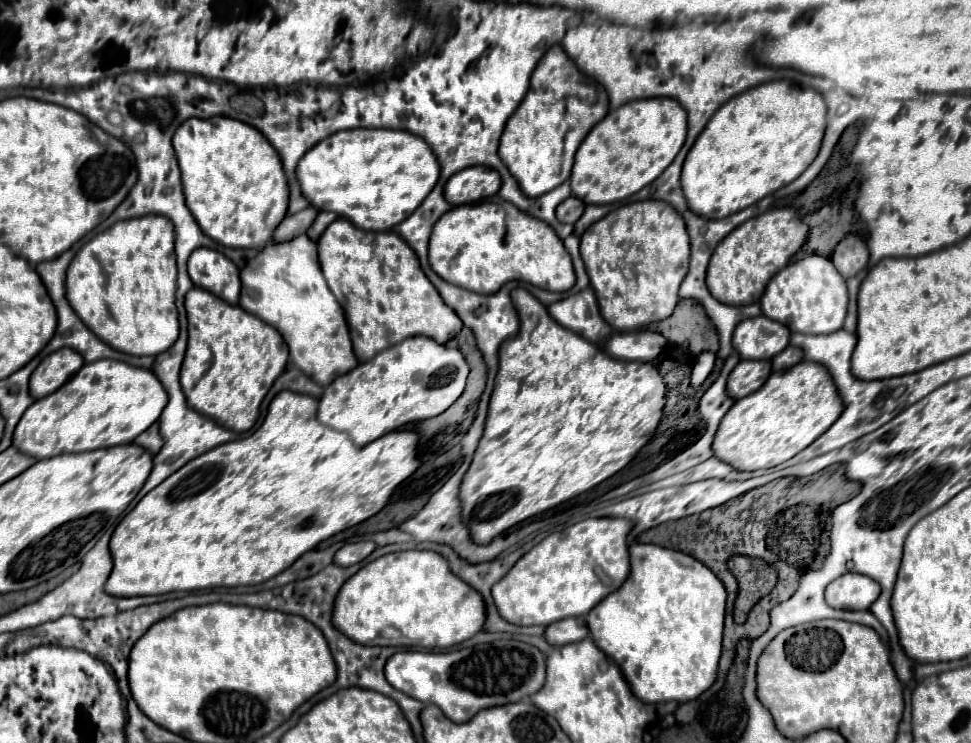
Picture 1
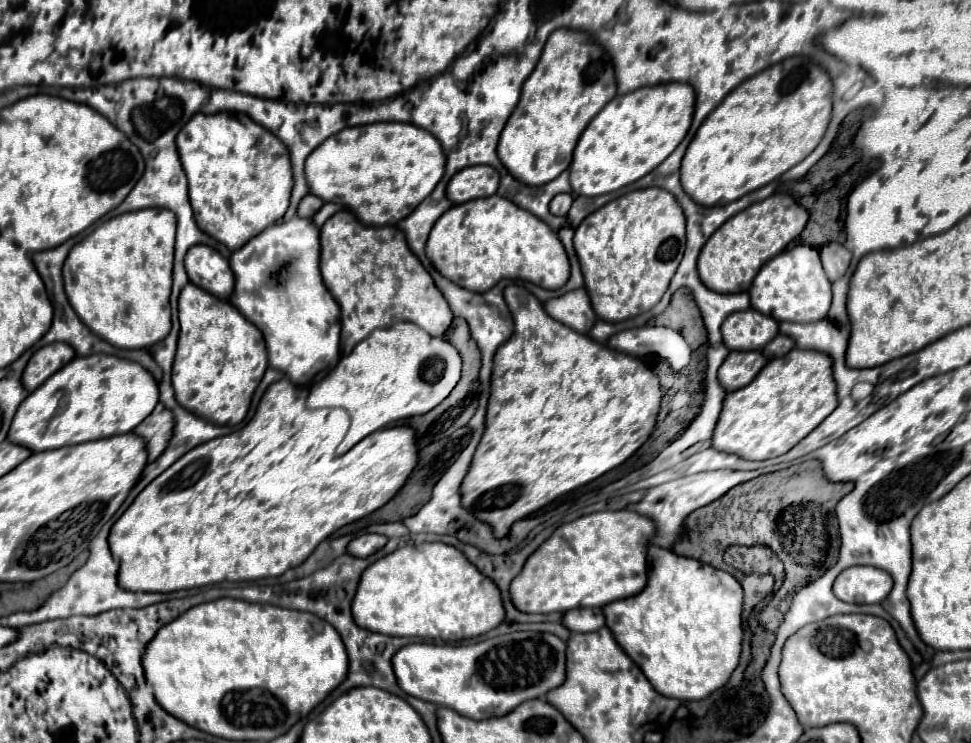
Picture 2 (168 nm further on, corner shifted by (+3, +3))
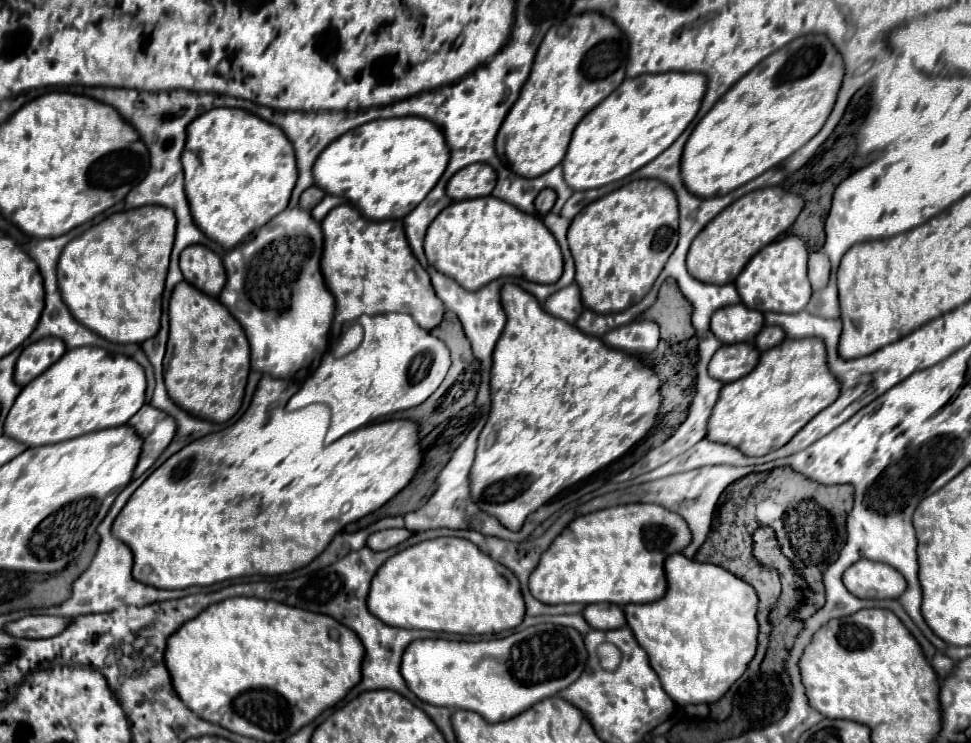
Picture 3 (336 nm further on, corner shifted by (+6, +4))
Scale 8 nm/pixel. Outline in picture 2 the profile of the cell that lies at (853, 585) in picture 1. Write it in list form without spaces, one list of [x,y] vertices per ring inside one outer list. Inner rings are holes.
[[[852,566],[838,574],[832,592],[842,602],[852,604],[878,604],[892,590],[888,572],[872,566]]]

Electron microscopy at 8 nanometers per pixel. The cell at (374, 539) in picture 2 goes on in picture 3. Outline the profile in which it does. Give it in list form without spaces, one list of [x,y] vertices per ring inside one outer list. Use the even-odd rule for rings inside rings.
[[[405,527],[401,529],[385,529],[385,531],[377,531],[373,533],[369,539],[367,539],[367,545],[371,549],[377,549],[377,551],[385,551],[385,549],[391,549],[403,541],[407,541],[413,533]]]

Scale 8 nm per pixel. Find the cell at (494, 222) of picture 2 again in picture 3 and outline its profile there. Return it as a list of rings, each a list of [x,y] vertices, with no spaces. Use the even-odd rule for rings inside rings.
[[[493,195],[457,201],[445,207],[427,229],[425,257],[431,267],[469,291],[477,291],[499,277],[523,277],[533,283],[555,283],[563,273],[561,249],[543,221]]]

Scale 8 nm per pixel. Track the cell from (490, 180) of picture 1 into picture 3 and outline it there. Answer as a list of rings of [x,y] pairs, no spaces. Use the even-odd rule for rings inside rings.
[[[473,163],[455,173],[447,183],[447,195],[453,201],[491,195],[497,183],[495,171],[487,163]]]

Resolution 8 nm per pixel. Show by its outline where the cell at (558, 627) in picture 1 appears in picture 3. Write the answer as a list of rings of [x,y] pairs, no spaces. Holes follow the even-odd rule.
[[[597,603],[597,605],[587,605],[583,617],[593,629],[619,629],[625,625],[625,613],[621,605],[611,605],[611,603]]]

